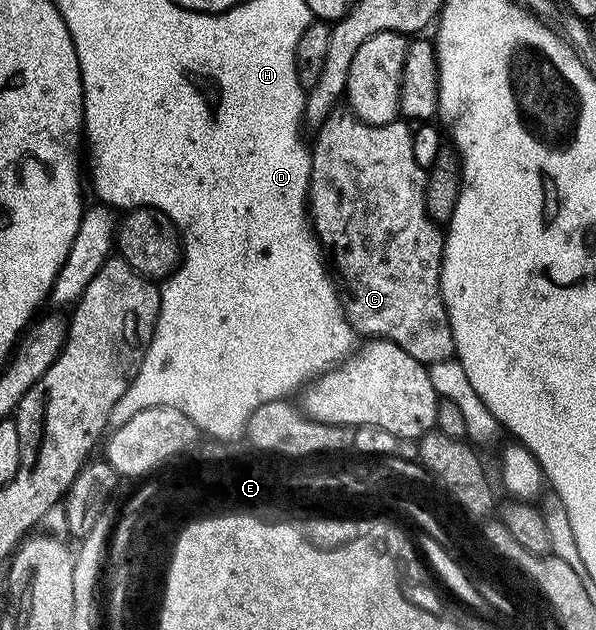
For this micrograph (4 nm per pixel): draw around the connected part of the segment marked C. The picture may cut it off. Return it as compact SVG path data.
M351 113L329 115L315 132L316 144L313 142L310 147L312 180L307 208L310 226L342 288L344 313L352 330L360 337L389 339L419 363L433 365L451 360L456 342L440 292L445 232L428 215L428 177L425 164L414 161L412 133L413 128L404 121L370 125Z

